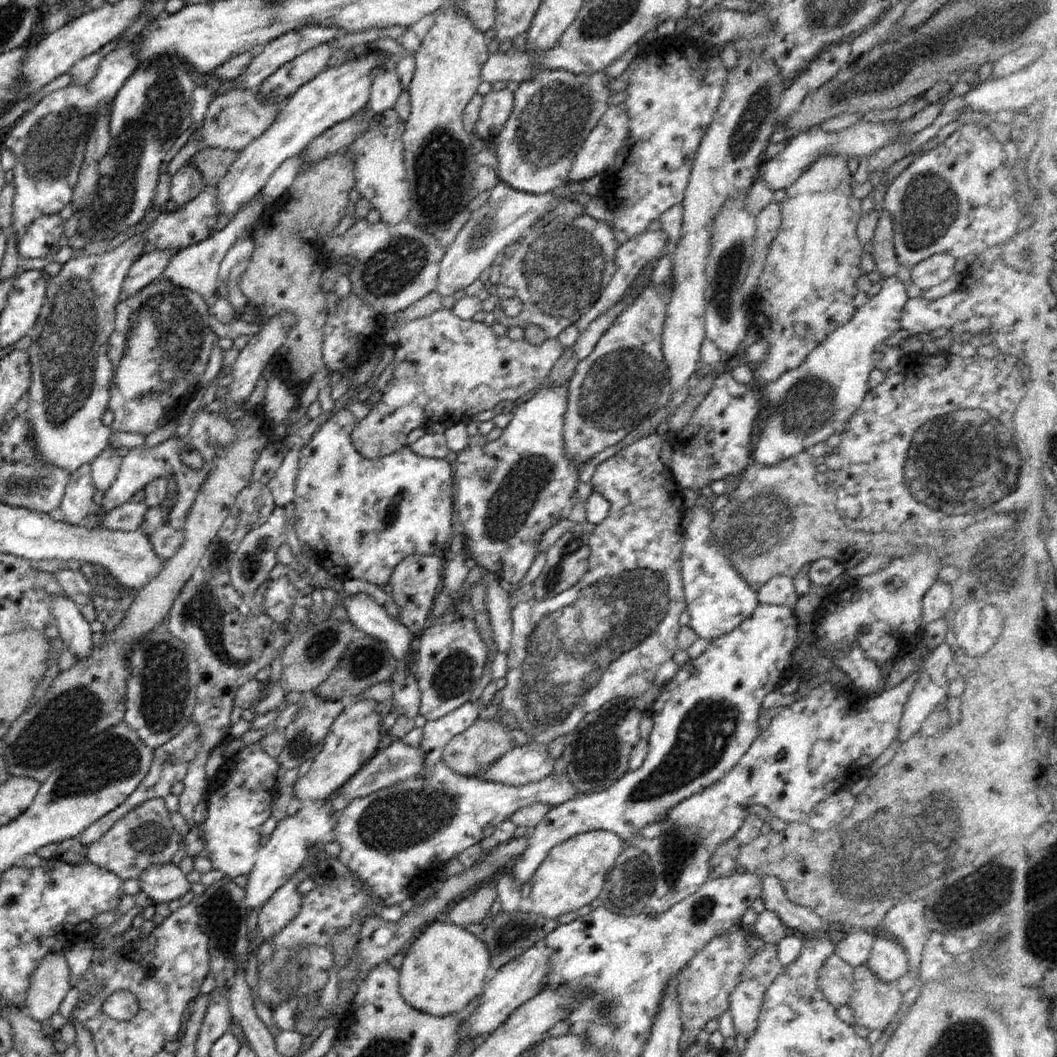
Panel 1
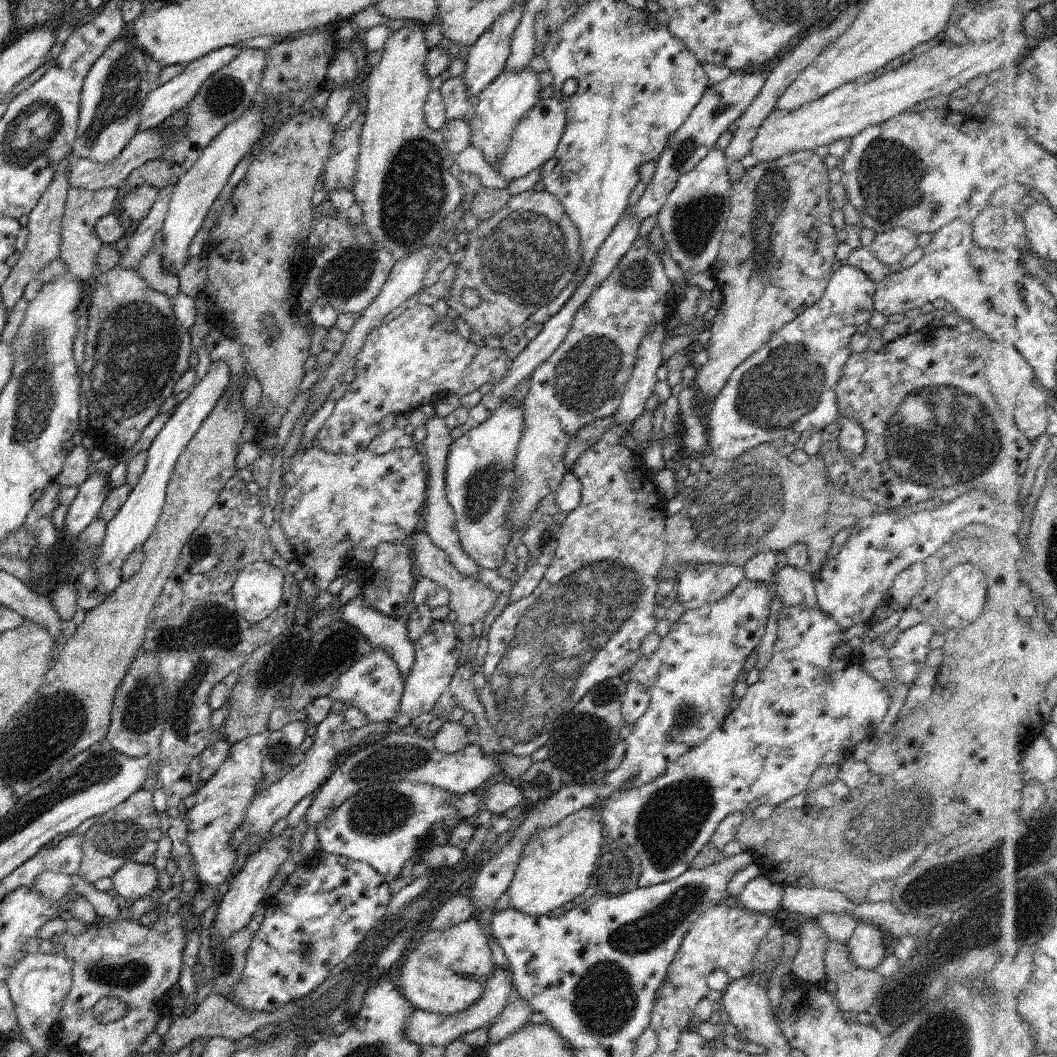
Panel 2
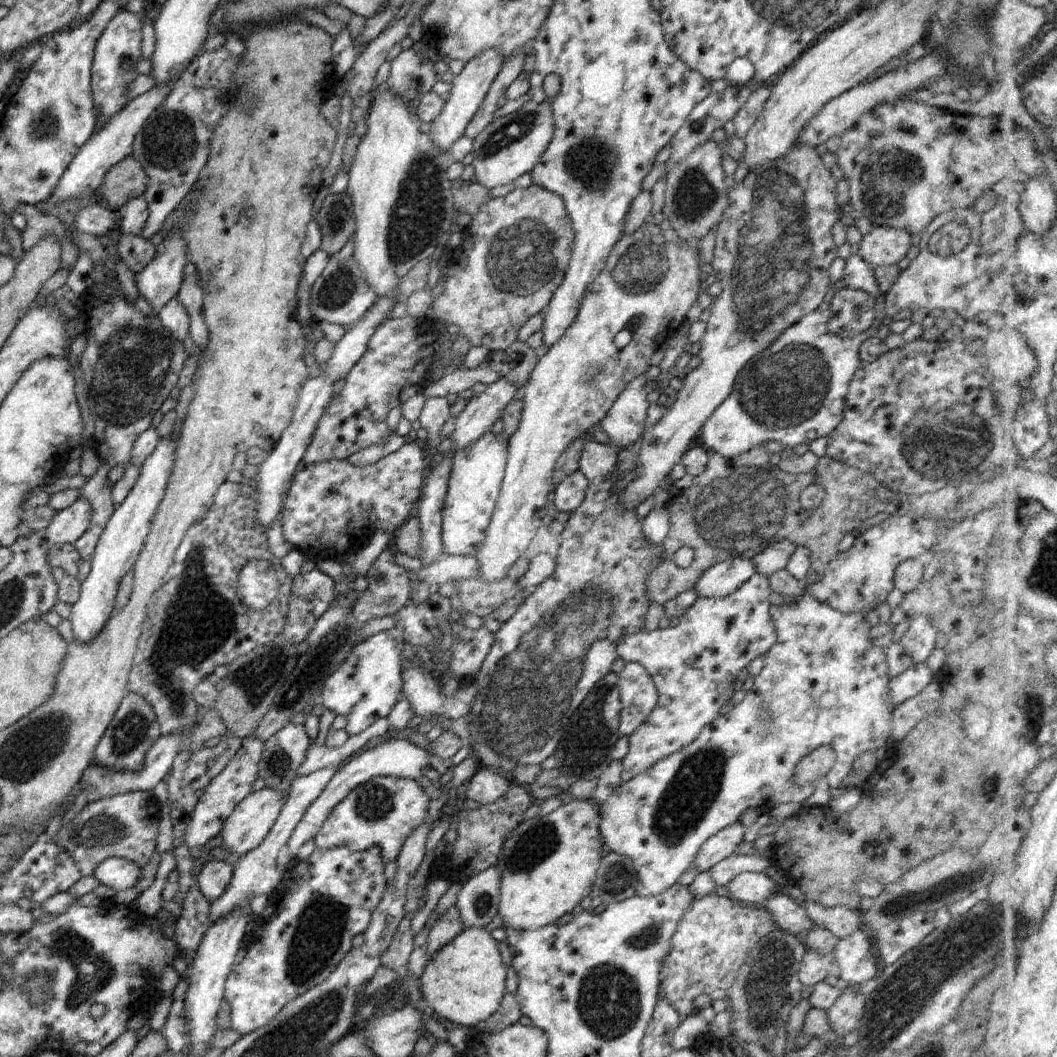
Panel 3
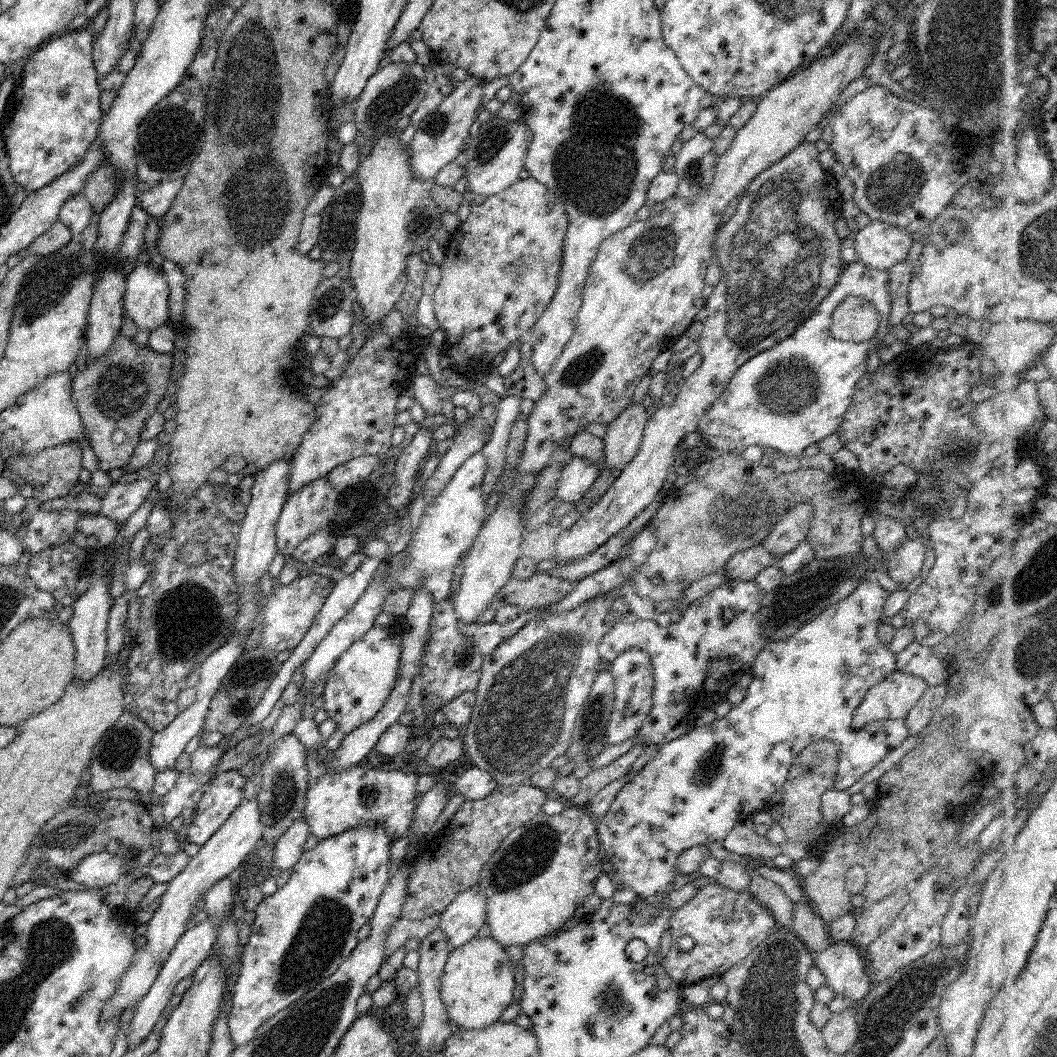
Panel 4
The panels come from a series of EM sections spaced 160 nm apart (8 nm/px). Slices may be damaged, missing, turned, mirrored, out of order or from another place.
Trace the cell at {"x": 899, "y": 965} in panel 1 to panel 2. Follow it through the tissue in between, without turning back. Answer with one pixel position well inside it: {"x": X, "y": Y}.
{"x": 866, "y": 945}

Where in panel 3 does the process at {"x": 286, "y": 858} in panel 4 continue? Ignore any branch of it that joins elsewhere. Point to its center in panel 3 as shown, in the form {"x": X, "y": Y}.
{"x": 396, "y": 758}

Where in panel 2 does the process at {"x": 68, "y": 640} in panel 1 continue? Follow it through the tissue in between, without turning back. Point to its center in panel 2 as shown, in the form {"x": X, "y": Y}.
{"x": 34, "y": 607}

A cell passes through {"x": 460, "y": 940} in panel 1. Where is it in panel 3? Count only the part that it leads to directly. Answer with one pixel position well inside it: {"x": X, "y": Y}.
{"x": 465, "y": 983}

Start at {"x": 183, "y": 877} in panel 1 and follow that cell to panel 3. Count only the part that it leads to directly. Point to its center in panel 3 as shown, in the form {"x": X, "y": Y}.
{"x": 119, "y": 874}

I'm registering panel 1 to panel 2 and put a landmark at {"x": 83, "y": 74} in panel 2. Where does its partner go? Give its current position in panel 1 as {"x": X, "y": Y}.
{"x": 125, "y": 70}

